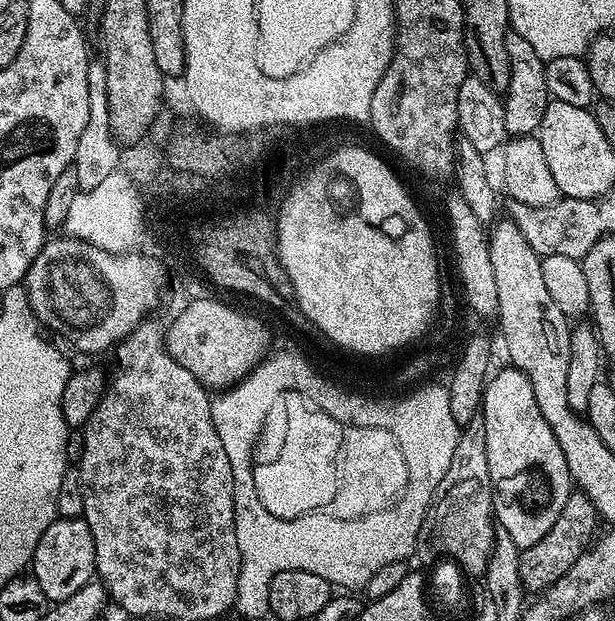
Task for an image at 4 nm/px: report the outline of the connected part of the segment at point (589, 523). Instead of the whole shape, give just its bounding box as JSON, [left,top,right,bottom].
[519,489,597,593]

